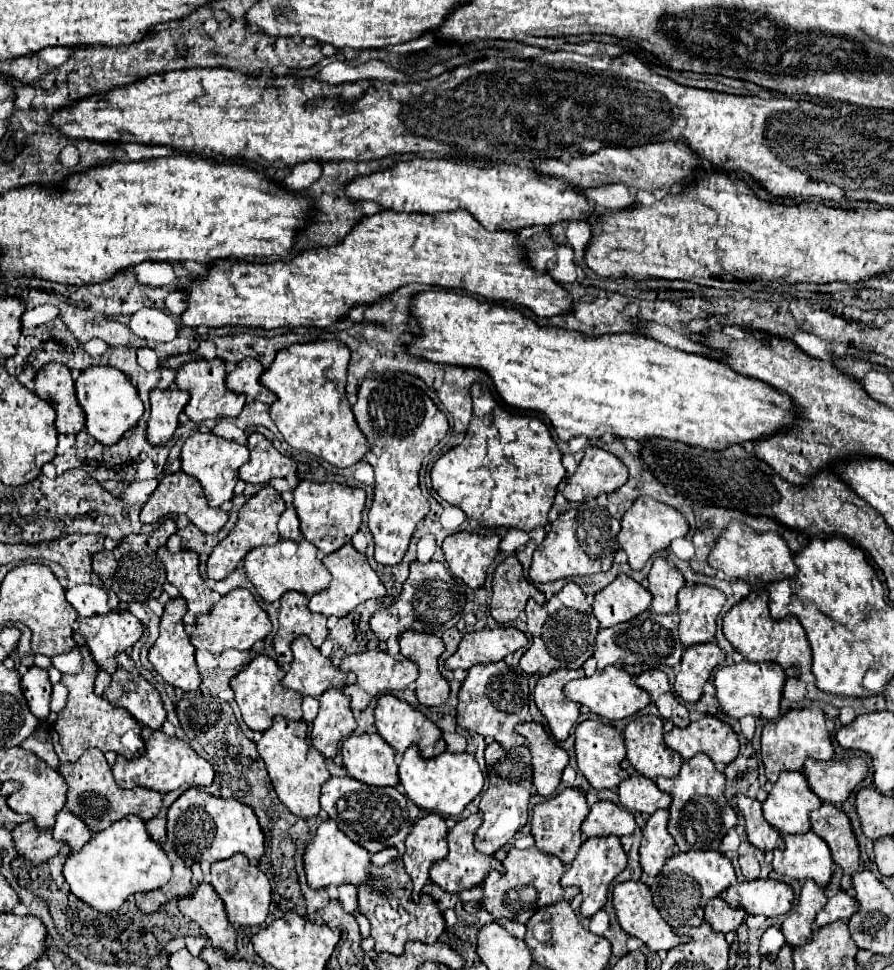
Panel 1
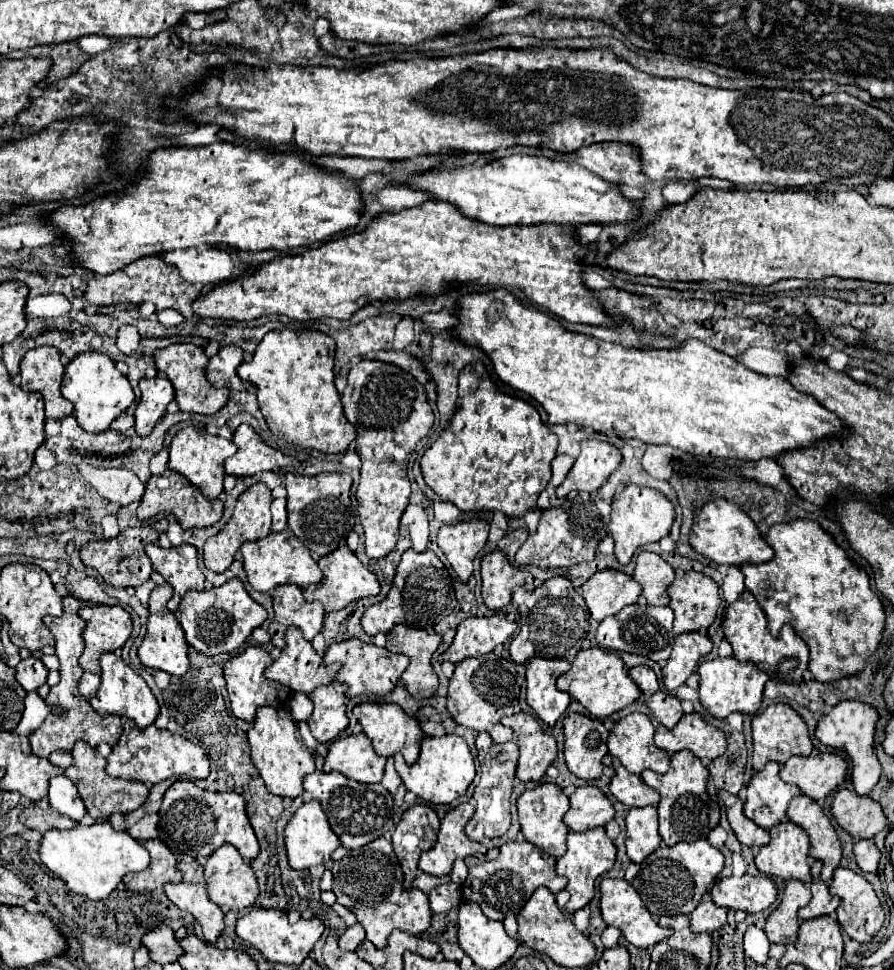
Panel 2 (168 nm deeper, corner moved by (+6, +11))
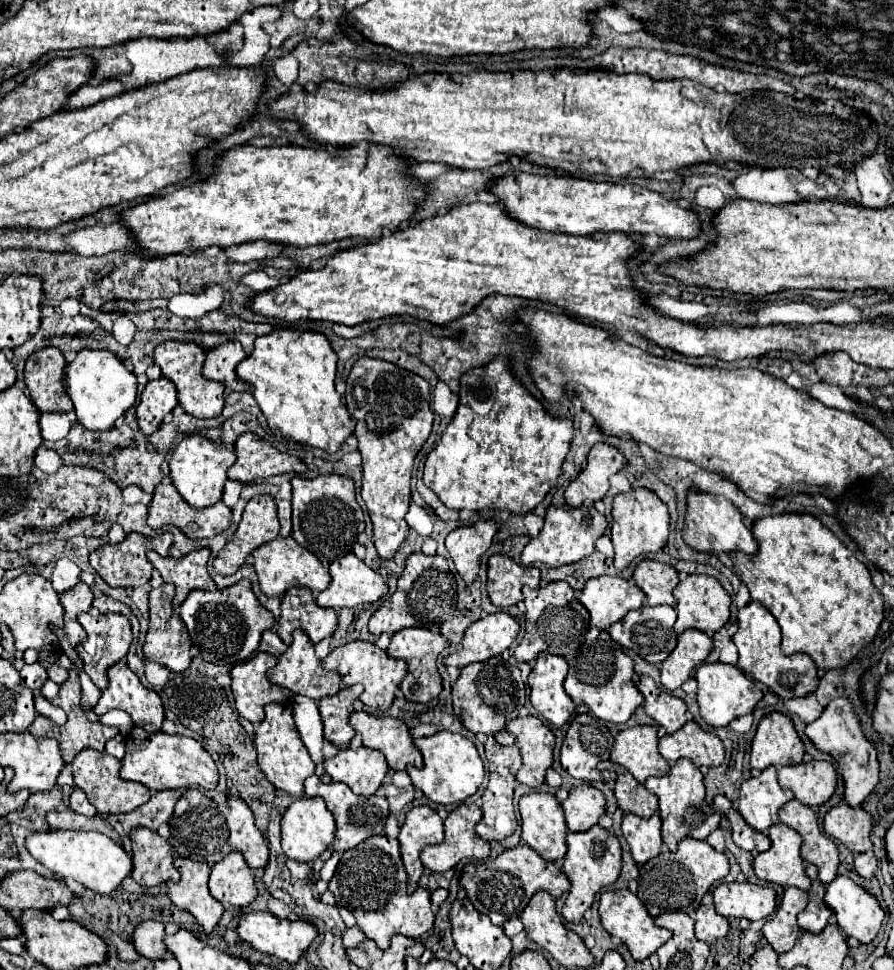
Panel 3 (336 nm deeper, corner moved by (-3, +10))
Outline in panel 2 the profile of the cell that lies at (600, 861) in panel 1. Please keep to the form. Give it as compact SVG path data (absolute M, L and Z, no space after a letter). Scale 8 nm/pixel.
M592 828L586 832L570 832L568 834L568 850L566 854L556 862L556 874L566 876L568 878L568 886L566 890L570 892L570 900L566 902L566 912L574 914L576 910L584 908L592 898L594 898L594 884L596 878L606 874L616 860L616 846L614 842L606 836L604 828Z

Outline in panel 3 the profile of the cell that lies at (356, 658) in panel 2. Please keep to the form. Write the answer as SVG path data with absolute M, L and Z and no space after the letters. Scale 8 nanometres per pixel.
M357 641L357 643L347 643L343 647L333 649L325 659L323 659L323 667L329 671L337 671L341 675L341 681L345 685L355 685L355 683L363 683L365 691L361 695L363 705L369 705L373 709L381 709L387 711L395 699L395 691L399 687L399 683L403 681L403 677L407 675L407 663L401 659L393 659L389 657L385 651L381 651L377 645L367 643L367 641Z

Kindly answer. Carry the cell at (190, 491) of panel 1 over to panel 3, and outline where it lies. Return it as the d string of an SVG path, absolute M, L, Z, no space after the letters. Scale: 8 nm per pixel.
M161 483L155 491L153 491L153 501L149 505L149 517L147 517L147 525L151 529L161 529L165 525L175 525L179 527L189 539L201 539L201 537L213 537L221 531L225 531L231 525L231 509L219 501L217 505L205 507L205 509L193 509L189 507L181 495L175 491L175 487L171 483Z

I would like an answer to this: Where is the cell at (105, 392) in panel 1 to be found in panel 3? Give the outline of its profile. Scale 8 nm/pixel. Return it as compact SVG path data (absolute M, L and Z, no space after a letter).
M83 349L65 367L65 391L73 401L77 421L91 431L107 431L135 403L137 377L125 369L121 359L105 349Z

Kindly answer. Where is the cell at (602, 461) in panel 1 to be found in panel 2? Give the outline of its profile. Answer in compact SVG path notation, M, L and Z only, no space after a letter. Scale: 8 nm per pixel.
M590 438L582 440L580 446L582 446L580 456L566 474L564 482L556 488L558 498L568 496L572 490L580 492L598 490L622 462L620 450L610 442Z

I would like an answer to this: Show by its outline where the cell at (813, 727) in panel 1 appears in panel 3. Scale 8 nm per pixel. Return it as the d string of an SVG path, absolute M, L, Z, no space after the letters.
M769 713L761 719L753 743L751 743L751 767L753 769L765 769L769 765L773 767L785 767L785 765L797 765L801 763L805 755L805 745L801 743L791 719L785 713Z

